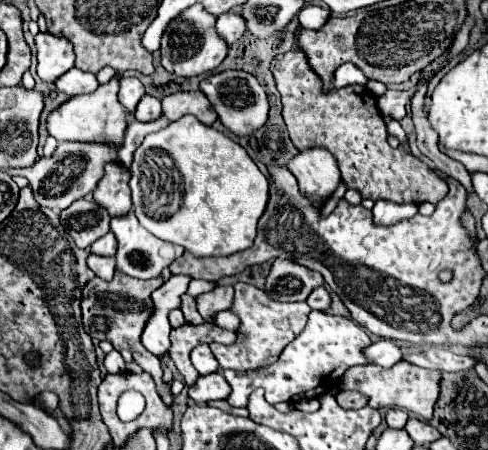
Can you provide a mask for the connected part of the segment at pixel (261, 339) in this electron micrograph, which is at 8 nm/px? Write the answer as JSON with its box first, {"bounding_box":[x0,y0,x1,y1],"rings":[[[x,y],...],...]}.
{"bounding_box":[209,283,311,371],"rings":[[[235,283],[233,307],[229,311],[241,319],[241,325],[237,329],[237,341],[229,347],[219,343],[211,343],[209,347],[223,369],[237,371],[261,369],[267,367],[269,363],[275,363],[283,347],[303,331],[307,315],[311,313],[307,303],[275,303],[261,289],[247,283]]]}

